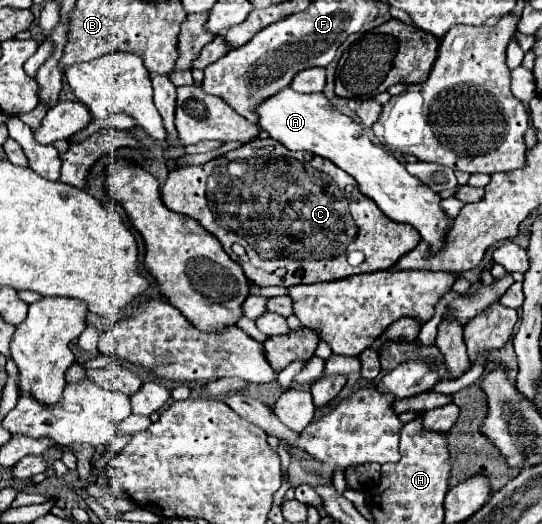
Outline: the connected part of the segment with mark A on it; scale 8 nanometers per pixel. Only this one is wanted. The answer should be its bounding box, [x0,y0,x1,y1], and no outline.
[257,86,451,252]

